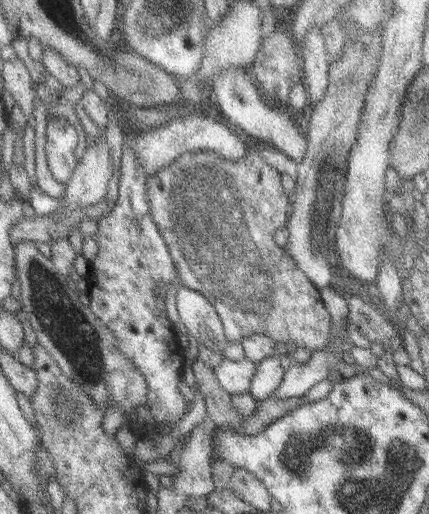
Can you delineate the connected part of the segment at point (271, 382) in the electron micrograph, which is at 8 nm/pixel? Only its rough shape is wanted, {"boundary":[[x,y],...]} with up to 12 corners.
{"boundary":[[285,359],[256,364],[248,394],[270,398],[284,379]]}

